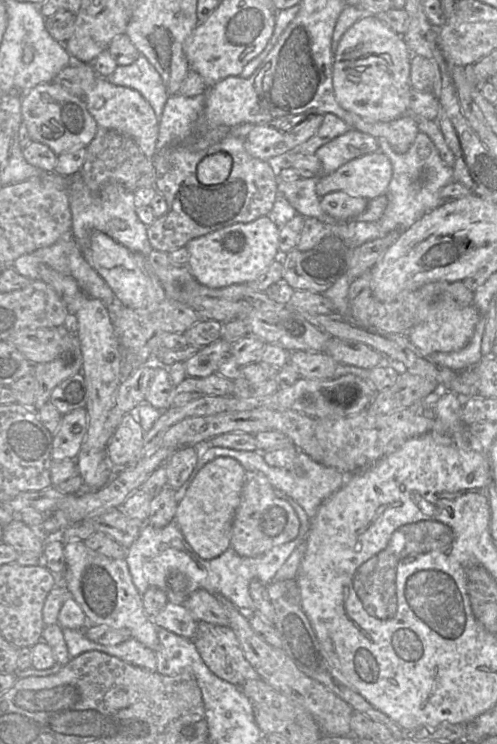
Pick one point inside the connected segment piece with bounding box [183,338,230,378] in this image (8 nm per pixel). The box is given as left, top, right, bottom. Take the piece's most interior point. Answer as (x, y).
(205, 362)

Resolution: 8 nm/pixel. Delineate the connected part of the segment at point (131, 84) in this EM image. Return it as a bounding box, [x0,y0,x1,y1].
[105,55,171,118]

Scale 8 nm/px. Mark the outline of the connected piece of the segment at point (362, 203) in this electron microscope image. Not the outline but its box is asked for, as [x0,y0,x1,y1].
[320,191,368,223]

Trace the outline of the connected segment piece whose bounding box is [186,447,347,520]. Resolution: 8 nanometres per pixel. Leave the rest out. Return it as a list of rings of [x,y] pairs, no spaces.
[[[222,447],[197,448],[198,463],[186,482],[191,482],[198,471],[208,462],[218,457],[229,457],[238,461],[246,471],[255,471],[264,474],[273,488],[294,499],[313,519],[321,503],[332,493],[336,492],[346,480],[346,475],[333,467],[321,465],[312,460],[306,453],[299,451],[294,470],[286,470],[269,466],[262,453],[258,451],[241,451]]]

